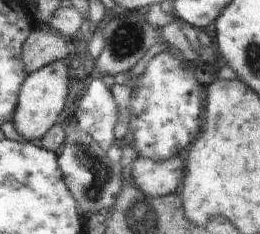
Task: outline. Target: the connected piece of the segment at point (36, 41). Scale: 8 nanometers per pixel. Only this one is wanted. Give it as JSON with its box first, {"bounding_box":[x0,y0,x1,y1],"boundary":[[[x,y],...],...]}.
{"bounding_box":[22,29,70,75],"boundary":[[[35,29],[25,41],[22,61],[27,75],[50,65],[56,60],[64,60],[69,52],[70,39],[47,29]]]}

